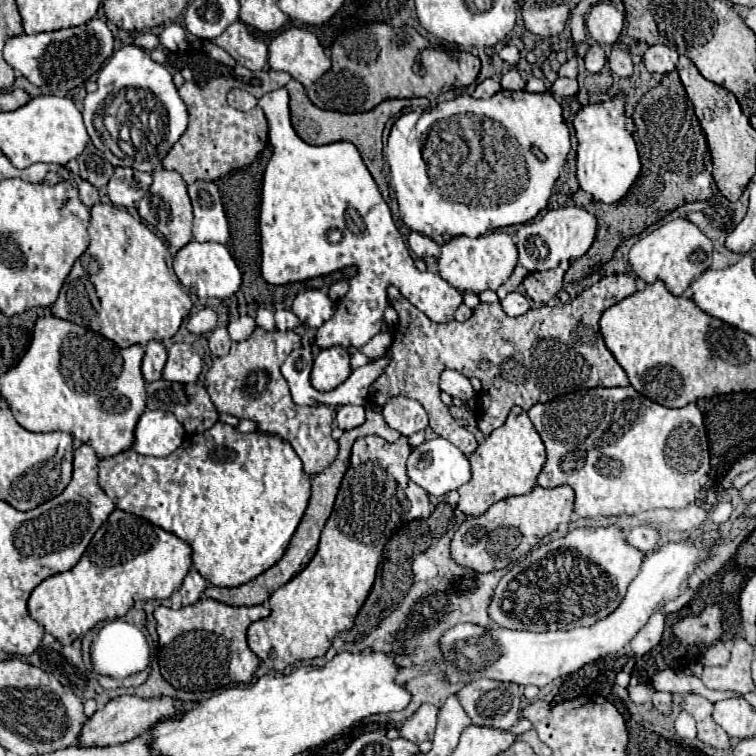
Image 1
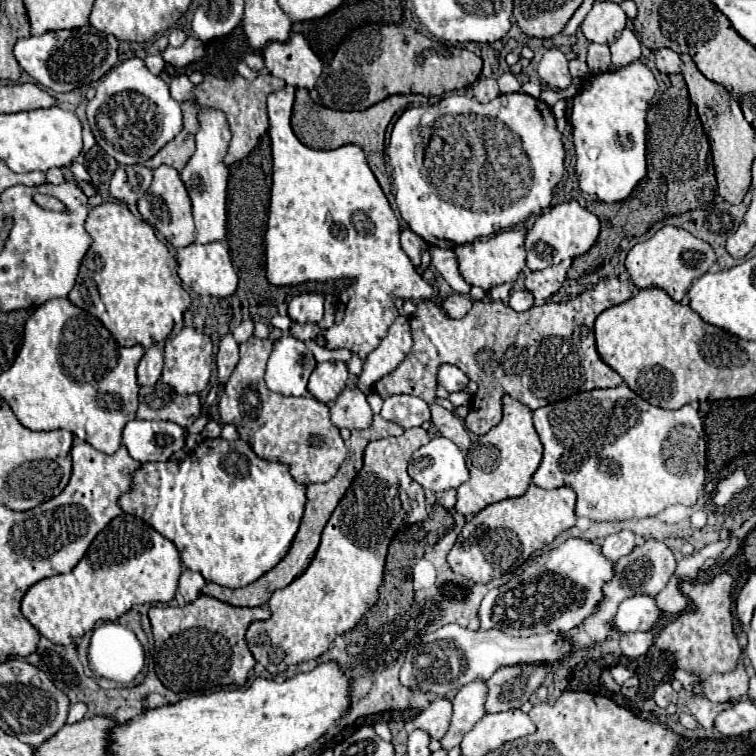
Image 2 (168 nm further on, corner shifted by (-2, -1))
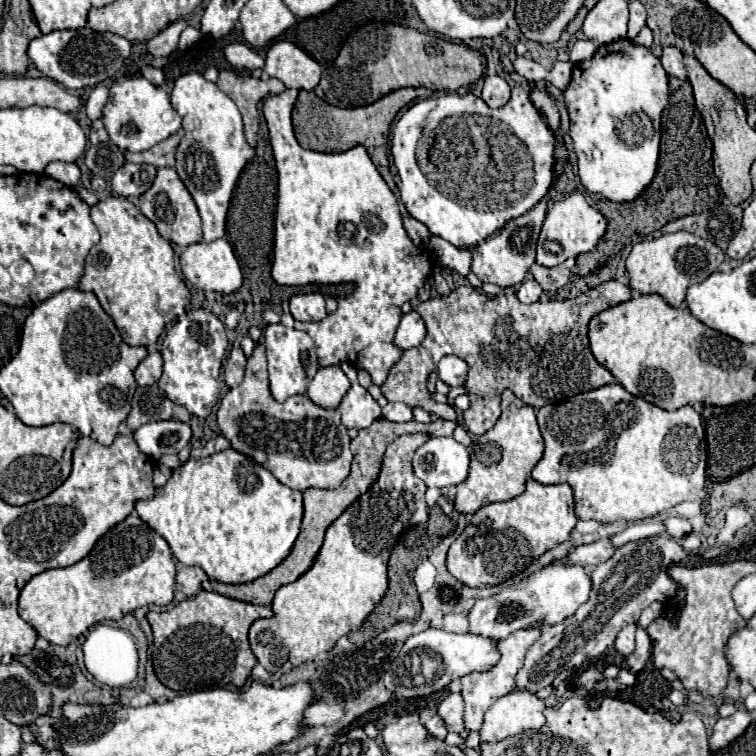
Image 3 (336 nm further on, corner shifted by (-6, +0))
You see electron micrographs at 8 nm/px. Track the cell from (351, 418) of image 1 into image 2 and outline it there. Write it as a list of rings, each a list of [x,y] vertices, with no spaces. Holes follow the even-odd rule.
[[[352,384],[330,404],[332,422],[338,428],[368,428],[372,424],[372,410],[366,402],[366,396],[356,390]]]

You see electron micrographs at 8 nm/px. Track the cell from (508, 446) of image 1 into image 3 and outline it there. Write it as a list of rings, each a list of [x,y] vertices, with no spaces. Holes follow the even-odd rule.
[[[512,391],[502,393],[502,415],[498,423],[478,437],[472,445],[470,453],[470,473],[466,481],[458,485],[454,507],[458,513],[472,515],[480,507],[496,501],[508,501],[518,497],[526,487],[526,479],[534,465],[542,459],[544,451],[544,441],[536,423],[536,413],[534,407],[526,405],[520,401]]]

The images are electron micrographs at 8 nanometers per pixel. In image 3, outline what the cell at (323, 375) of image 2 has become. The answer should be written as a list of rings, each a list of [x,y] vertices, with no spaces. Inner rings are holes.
[[[332,365],[318,369],[318,373],[308,385],[308,397],[324,409],[336,409],[344,393],[348,393],[348,389],[350,389],[348,377],[338,365]]]

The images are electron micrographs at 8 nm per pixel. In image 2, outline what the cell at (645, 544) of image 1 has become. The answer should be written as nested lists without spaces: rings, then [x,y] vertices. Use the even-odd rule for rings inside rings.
[[[630,530],[612,534],[602,542],[602,554],[610,560],[618,560],[618,558],[630,554],[634,548],[636,548],[636,534]]]

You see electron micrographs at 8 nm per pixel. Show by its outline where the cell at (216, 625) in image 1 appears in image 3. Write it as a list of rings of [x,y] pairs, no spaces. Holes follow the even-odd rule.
[[[200,591],[196,597],[188,597],[178,603],[174,609],[168,611],[150,611],[146,615],[152,631],[154,631],[154,645],[152,645],[152,665],[158,679],[178,691],[206,691],[214,685],[234,685],[242,687],[250,677],[252,667],[256,665],[256,657],[248,645],[248,629],[260,617],[272,617],[272,609],[264,605],[252,605],[244,601],[236,601],[218,593]]]

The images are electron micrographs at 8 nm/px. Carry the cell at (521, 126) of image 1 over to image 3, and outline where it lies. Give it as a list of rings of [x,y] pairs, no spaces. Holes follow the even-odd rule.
[[[514,87],[510,101],[500,109],[490,109],[472,93],[432,98],[435,99],[424,101],[428,107],[424,107],[422,113],[420,103],[412,105],[392,131],[390,149],[400,177],[400,199],[408,213],[424,223],[432,235],[450,241],[458,249],[470,249],[502,229],[506,221],[530,211],[548,193],[554,181],[552,145],[556,145],[556,137],[552,137],[552,131],[542,121],[542,115],[528,99],[524,87]],[[426,113],[430,113],[428,121],[440,121],[434,127],[434,143],[428,153],[434,165],[434,173],[430,175],[434,187],[416,163],[416,145],[424,129]],[[478,117],[488,117],[488,125]],[[488,135],[492,137],[492,149]]]

